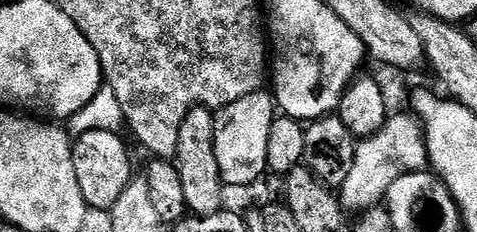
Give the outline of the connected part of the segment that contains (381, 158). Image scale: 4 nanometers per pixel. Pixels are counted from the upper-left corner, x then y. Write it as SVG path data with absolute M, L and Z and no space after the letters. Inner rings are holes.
M412 114L390 115L378 132L360 141L355 150L355 166L347 174L347 182L339 190L342 208L349 214L360 214L368 208L376 208L389 195L389 188L408 172L424 172L430 167L429 151L425 145L425 130Z

